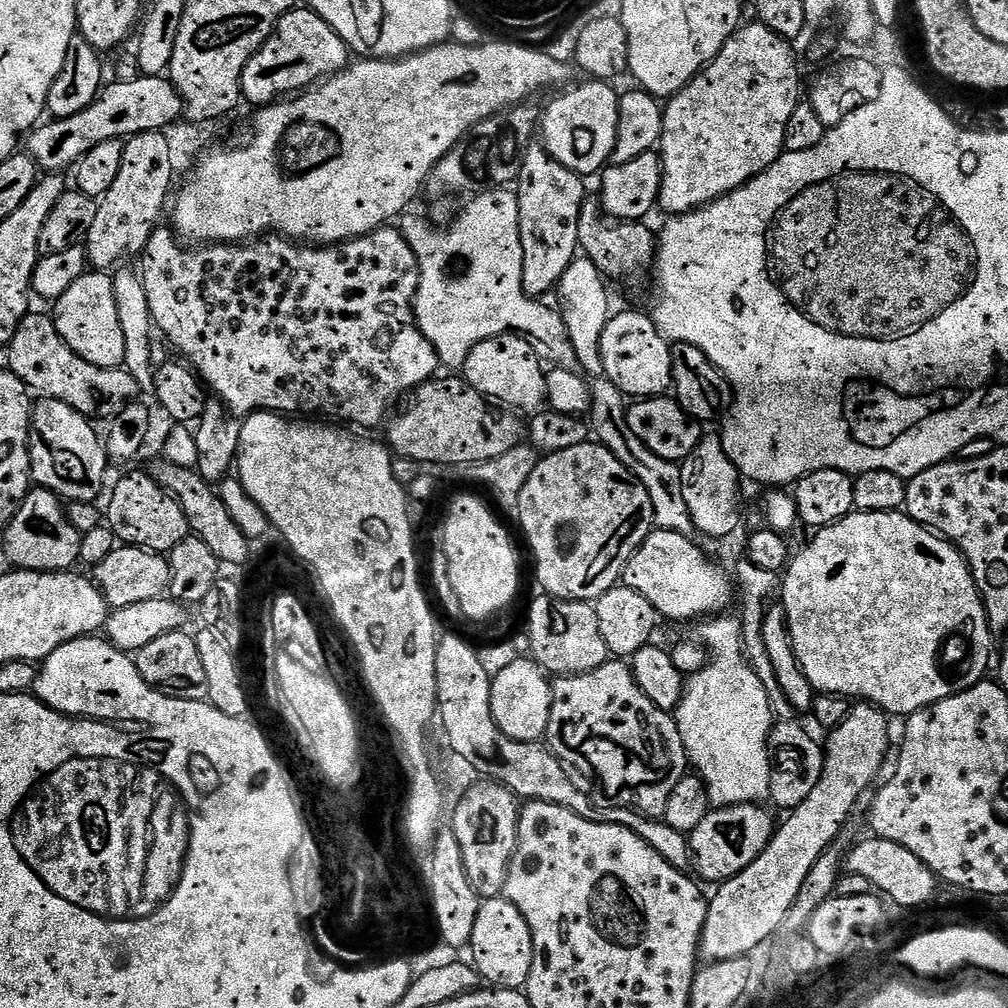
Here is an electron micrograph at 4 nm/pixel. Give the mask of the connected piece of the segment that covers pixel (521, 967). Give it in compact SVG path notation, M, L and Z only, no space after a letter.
M497 898L485 900L478 910L478 918L474 918L474 934L470 941L472 948L471 963L480 973L481 981L487 982L492 988L523 989L530 978L530 966L534 966L534 942L530 934L530 926L526 918L522 918L522 910L511 904L509 900Z

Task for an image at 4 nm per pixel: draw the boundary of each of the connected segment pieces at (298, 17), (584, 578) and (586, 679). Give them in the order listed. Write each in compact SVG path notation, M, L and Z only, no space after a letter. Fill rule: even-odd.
M297 6L277 22L270 38L252 55L250 62L246 62L240 91L247 103L249 100L255 106L267 106L335 76L349 63L350 49L345 40L311 8Z
M599 442L570 446L570 450L549 452L543 458L537 459L530 478L526 478L526 486L522 486L519 516L520 524L524 527L524 536L528 539L529 546L532 547L533 558L536 559L536 576L540 579L541 586L544 587L541 589L557 600L587 600L589 602L599 600L602 594L606 594L611 588L617 587L621 583L624 568L630 562L630 558L644 545L648 535L654 531L654 506L650 502L650 494L646 490L646 486L642 486L640 479L609 448L605 448Z
M609 658L605 664L598 666L589 672L583 672L580 676L557 676L551 681L552 685L552 705L550 706L550 718L548 719L548 731L546 733L546 743L552 749L552 753L560 759L569 769L577 770L584 764L584 760L601 776L600 788L608 795L607 803L617 808L633 808L635 812L640 812L643 816L653 818L662 818L668 809L670 802L670 794L674 794L674 786L678 786L678 782L689 771L688 755L684 749L684 743L680 737L680 731L676 725L675 719L669 713L661 710L658 706L654 706L654 702L650 702L650 698L646 698L646 694L642 694L642 690L638 686L638 682L634 678L631 667L623 659Z

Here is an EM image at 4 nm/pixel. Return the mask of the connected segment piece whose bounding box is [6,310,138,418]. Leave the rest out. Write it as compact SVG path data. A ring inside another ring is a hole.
M36 310L29 311L27 316L18 322L14 338L6 346L8 352L7 371L13 372L33 393L49 400L66 402L84 416L108 416L120 411L125 404L135 401L138 389L134 378L123 366L103 368L86 362L58 334L56 321L51 315L43 316Z

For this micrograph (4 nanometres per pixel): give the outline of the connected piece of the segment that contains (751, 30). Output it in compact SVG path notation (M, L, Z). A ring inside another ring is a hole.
M745 23L743 26L737 27L731 38L722 46L719 54L704 66L703 72L699 72L681 92L677 92L675 96L667 101L664 108L664 129L660 135L658 145L662 170L664 171L658 204L661 209L664 207L668 214L691 212L694 208L702 208L704 205L712 203L713 200L719 200L727 192L738 190L742 185L749 184L758 174L767 172L768 167L784 152L786 122L790 122L790 114L794 114L794 110L802 102L800 72L796 69L796 56L792 53L793 45L789 41L782 39L778 34L774 34L774 30L770 30L762 23L751 23L748 25Z

